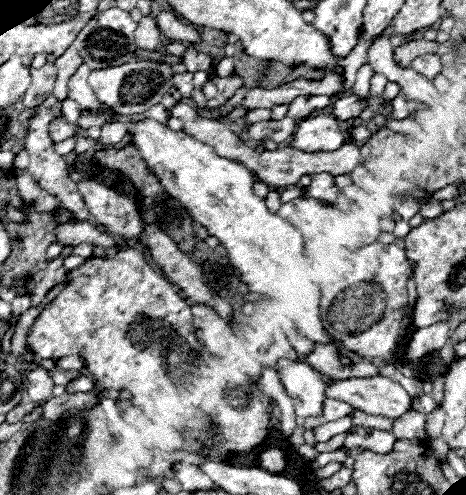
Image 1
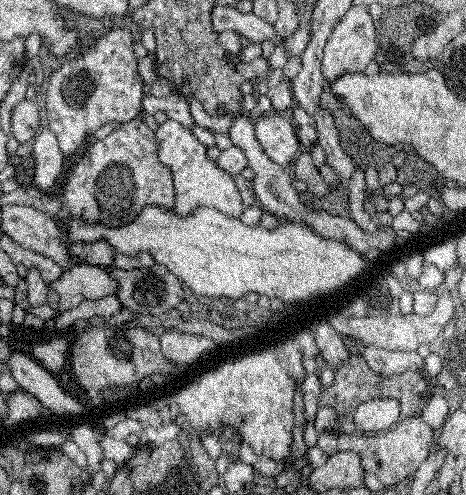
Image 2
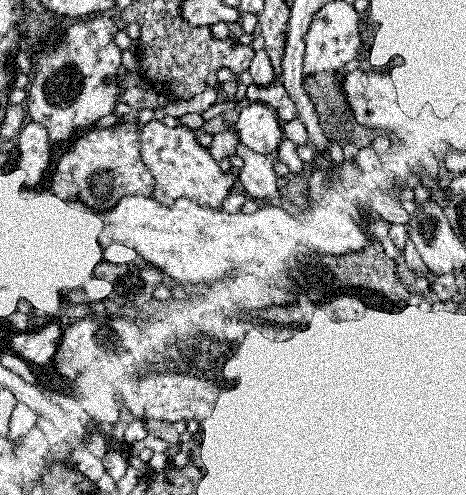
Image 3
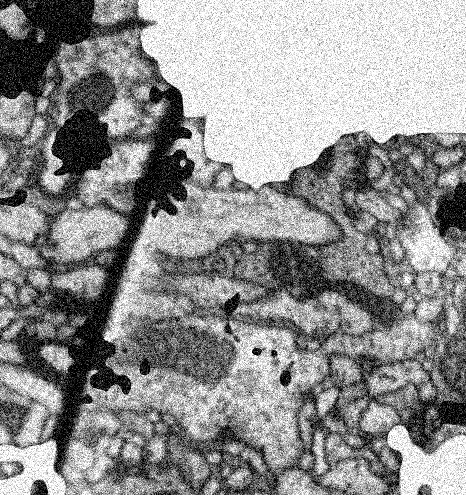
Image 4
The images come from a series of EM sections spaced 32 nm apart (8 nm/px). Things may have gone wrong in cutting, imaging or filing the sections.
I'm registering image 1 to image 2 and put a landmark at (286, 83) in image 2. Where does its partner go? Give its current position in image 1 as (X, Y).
(355, 93)

